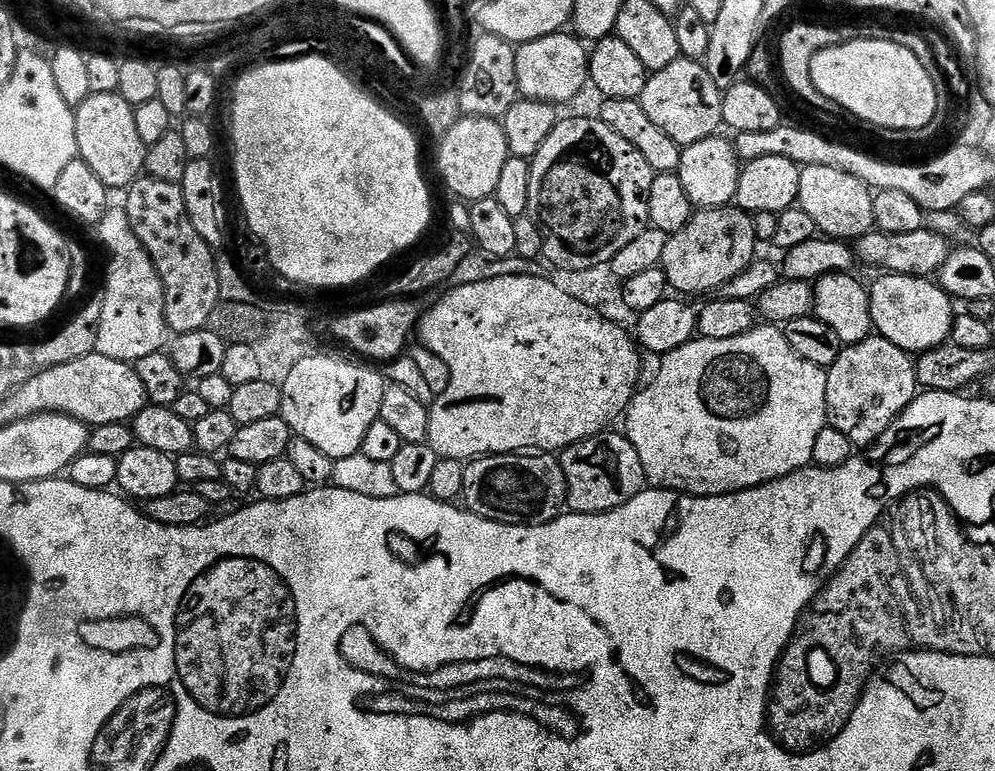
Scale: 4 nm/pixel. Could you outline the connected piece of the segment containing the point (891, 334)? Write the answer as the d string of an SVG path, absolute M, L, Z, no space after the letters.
M880 274L870 284L870 314L873 329L894 346L909 354L929 352L949 343L954 319L954 301L940 289L939 283L923 276Z

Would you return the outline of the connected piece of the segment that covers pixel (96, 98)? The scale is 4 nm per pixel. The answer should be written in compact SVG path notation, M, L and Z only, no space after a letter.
M93 92L86 98L86 102L78 105L74 111L76 113L79 159L84 160L86 166L90 166L90 170L94 170L94 174L98 174L98 178L102 178L102 182L108 189L128 189L135 180L140 179L144 172L144 153L146 151L146 146L138 135L138 129L134 123L134 114L136 113L134 105L126 102L126 98L122 98L119 92L110 94Z

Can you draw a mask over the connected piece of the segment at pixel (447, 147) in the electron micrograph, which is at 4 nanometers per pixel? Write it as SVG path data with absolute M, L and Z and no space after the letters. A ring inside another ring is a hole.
M464 116L448 134L438 140L438 146L440 153L436 160L440 163L440 176L445 186L456 195L454 197L471 202L495 196L502 166L506 166L510 155L503 123L490 118Z

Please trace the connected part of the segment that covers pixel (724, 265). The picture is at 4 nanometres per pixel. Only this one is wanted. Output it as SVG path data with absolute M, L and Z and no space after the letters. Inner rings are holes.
M735 206L702 208L690 218L686 226L682 226L682 230L669 236L660 267L664 269L668 287L673 293L685 297L700 296L703 292L716 294L757 259L756 247L758 241L754 219L749 213Z

